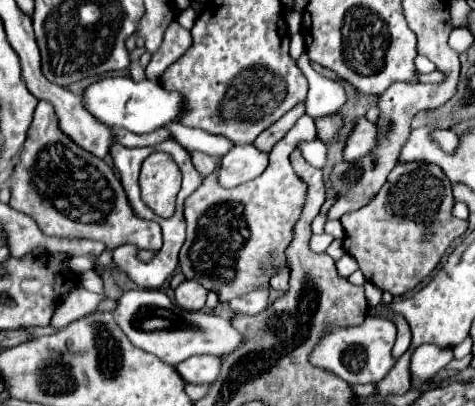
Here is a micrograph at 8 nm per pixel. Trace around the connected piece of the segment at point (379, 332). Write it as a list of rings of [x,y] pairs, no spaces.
[[[367,317],[359,327],[343,327],[343,329],[327,327],[325,335],[319,337],[319,343],[310,355],[310,363],[331,371],[337,377],[343,377],[343,381],[349,385],[377,383],[397,363],[397,359],[391,353],[393,343],[395,343],[395,325],[387,319]]]

